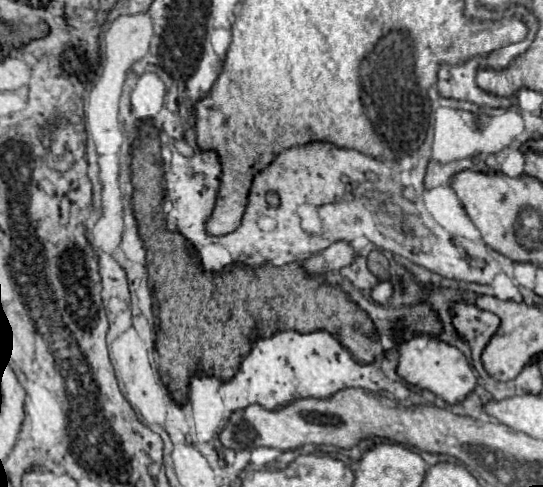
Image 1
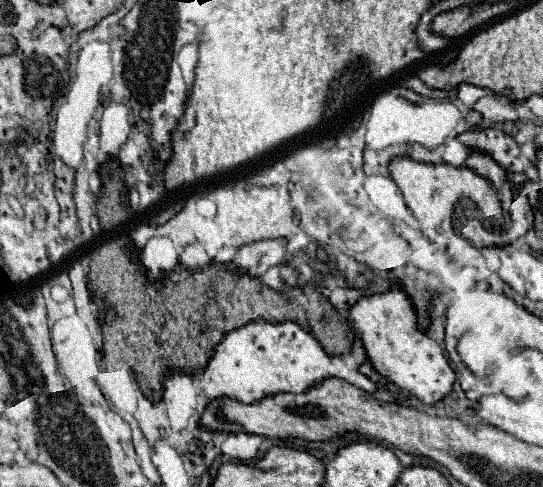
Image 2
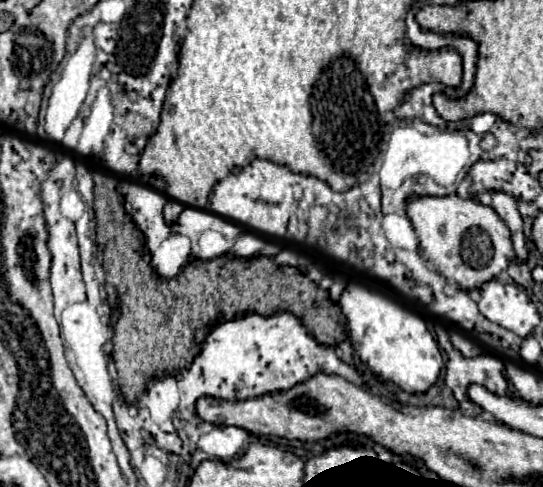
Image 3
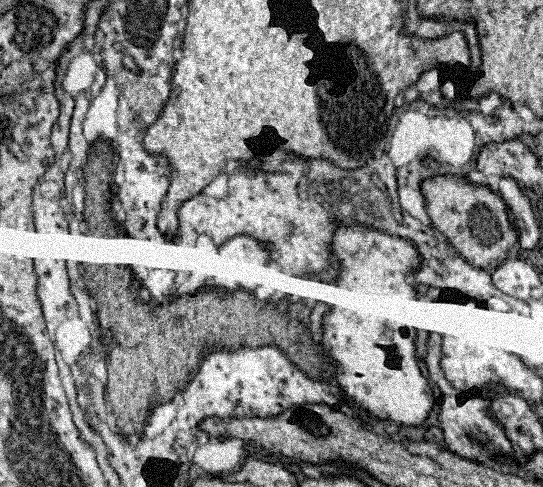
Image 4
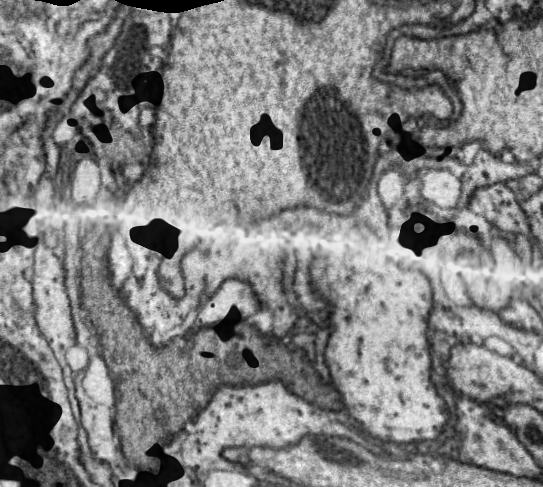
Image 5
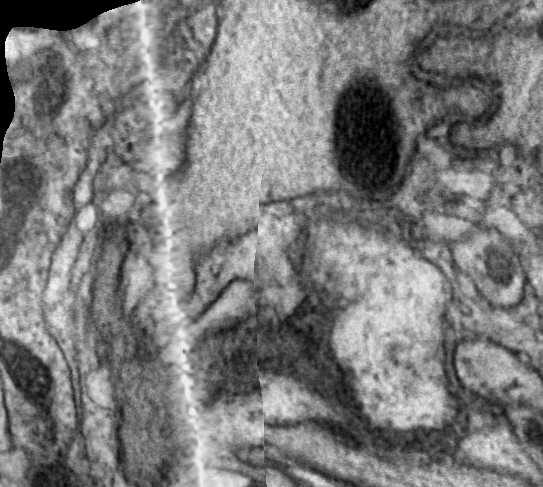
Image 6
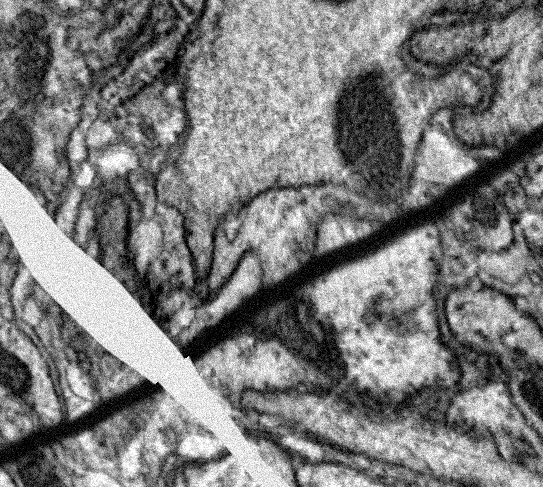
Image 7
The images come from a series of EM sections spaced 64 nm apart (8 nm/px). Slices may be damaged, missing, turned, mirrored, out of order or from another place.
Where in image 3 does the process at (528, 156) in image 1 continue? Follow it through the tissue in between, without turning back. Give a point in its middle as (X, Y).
(507, 207)

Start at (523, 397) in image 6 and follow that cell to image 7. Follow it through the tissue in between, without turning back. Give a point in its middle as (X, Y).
(487, 321)

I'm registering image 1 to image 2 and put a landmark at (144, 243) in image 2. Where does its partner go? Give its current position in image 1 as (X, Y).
(200, 254)

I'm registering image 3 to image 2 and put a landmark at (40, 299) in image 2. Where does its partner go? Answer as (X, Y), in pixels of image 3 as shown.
(53, 290)

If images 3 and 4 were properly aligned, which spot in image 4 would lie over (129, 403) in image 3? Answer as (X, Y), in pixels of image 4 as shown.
(124, 423)

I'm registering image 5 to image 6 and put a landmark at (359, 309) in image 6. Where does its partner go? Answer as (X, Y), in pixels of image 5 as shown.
(350, 326)

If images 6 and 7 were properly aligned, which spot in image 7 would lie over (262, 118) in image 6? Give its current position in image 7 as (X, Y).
(262, 80)

